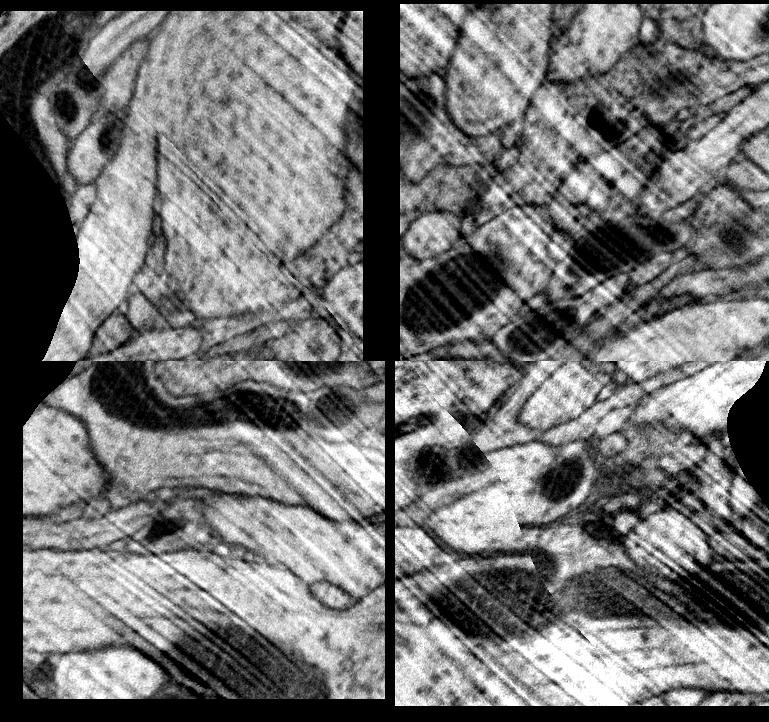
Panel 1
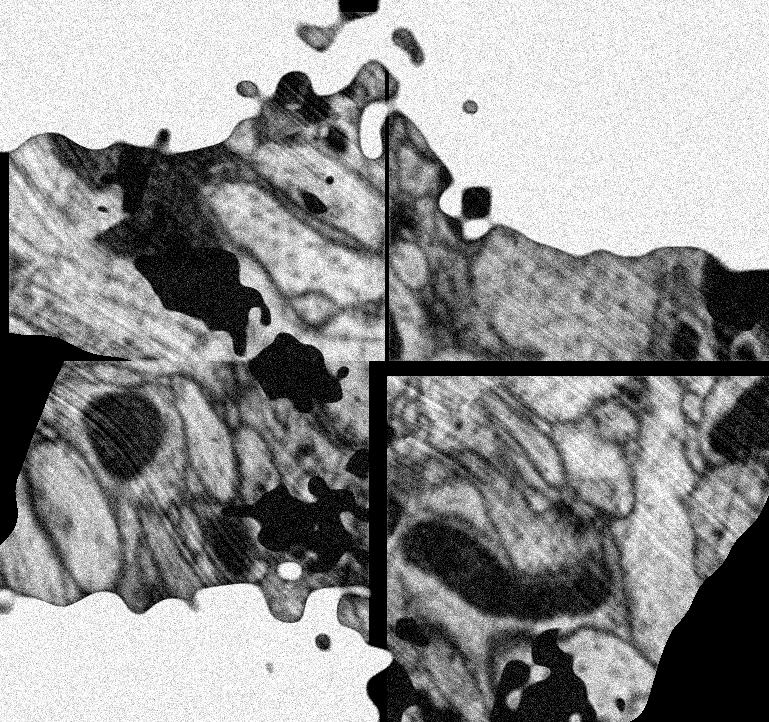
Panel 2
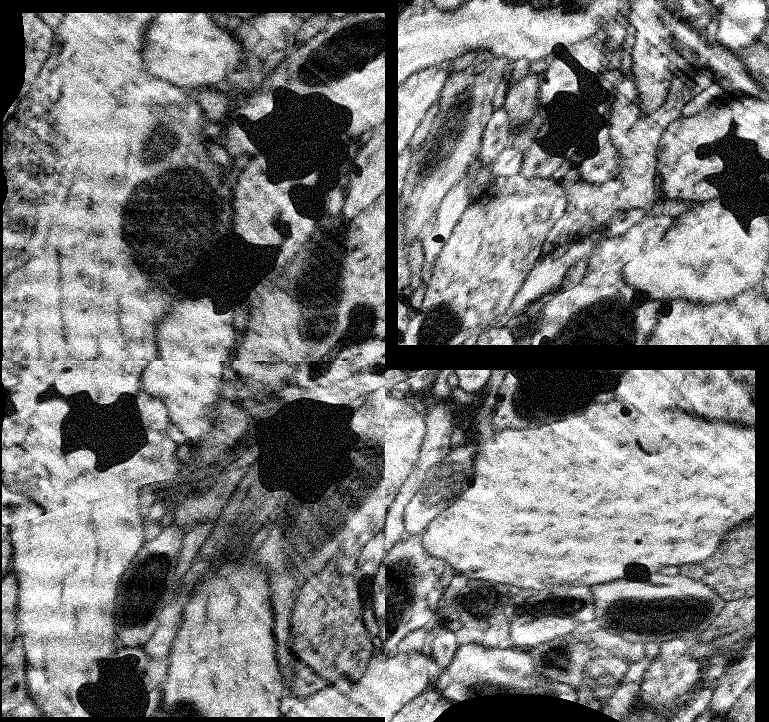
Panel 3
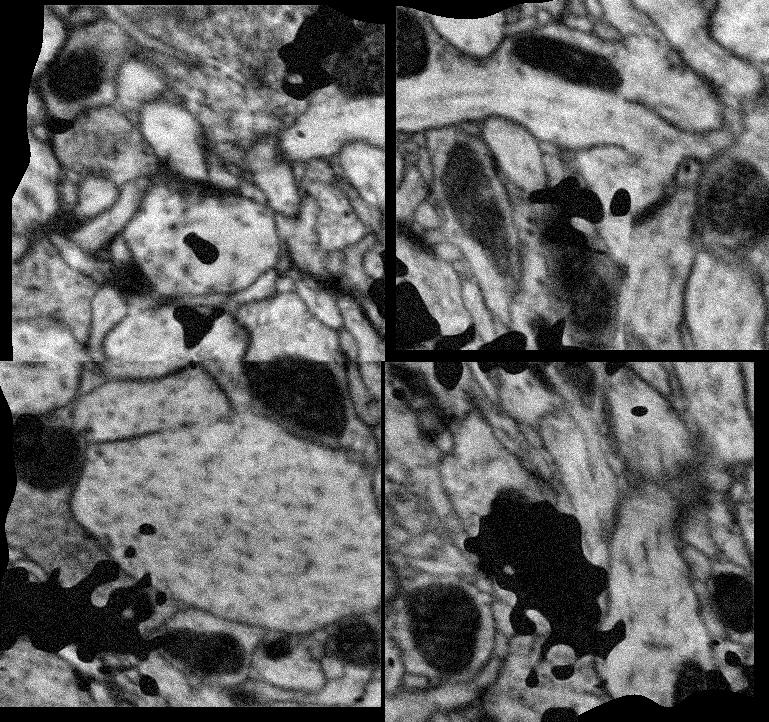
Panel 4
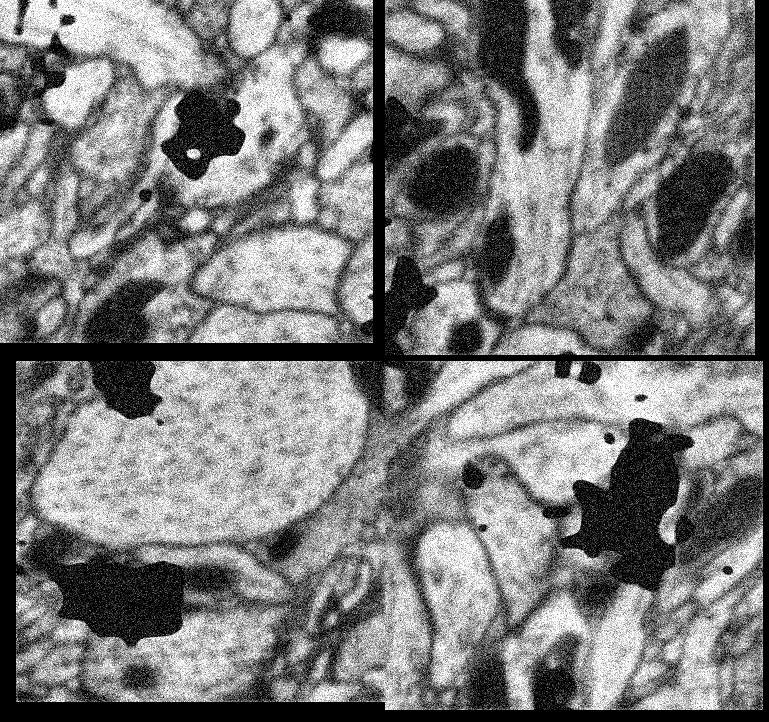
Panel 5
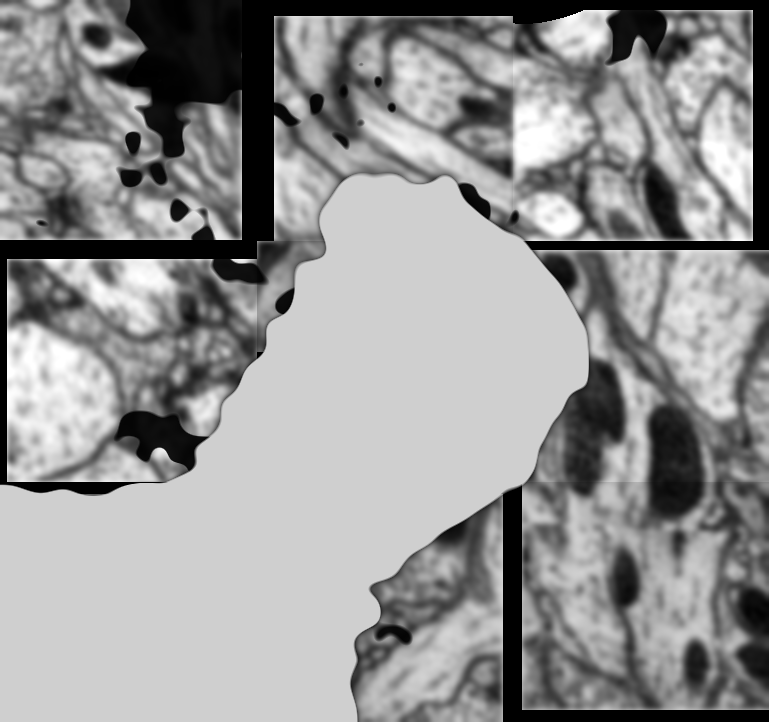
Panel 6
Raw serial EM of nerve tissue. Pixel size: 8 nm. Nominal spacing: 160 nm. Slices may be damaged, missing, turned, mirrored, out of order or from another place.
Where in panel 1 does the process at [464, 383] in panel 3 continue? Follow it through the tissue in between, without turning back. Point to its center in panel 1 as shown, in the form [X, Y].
[432, 235]

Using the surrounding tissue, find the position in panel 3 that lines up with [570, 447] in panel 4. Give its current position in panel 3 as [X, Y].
[341, 368]

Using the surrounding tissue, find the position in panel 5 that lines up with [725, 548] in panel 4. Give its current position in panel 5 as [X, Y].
[472, 112]

